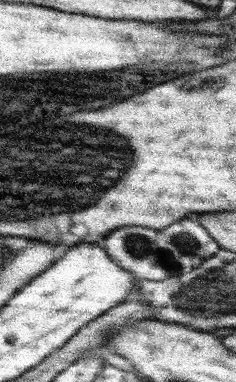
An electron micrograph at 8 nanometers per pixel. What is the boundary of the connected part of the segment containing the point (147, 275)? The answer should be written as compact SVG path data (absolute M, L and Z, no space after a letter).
M188 218L160 230L140 226L112 230L100 240L99 247L108 254L108 258L116 266L126 270L132 278L136 278L136 281L142 279L152 282L182 275L210 258L219 249L206 230L198 222L192 222Z

